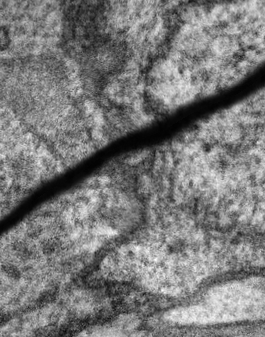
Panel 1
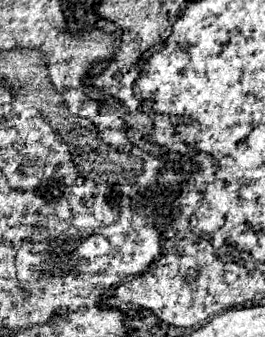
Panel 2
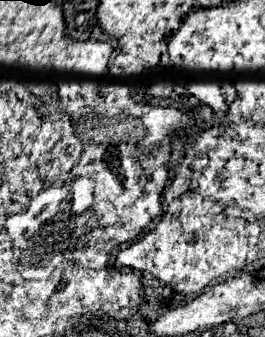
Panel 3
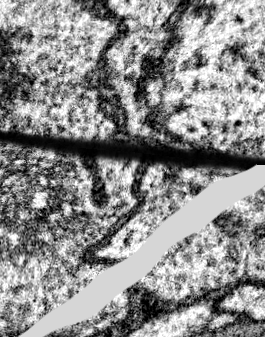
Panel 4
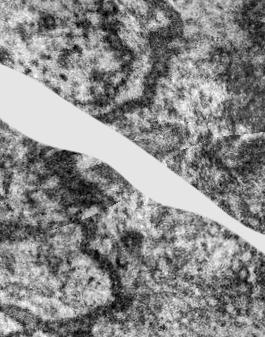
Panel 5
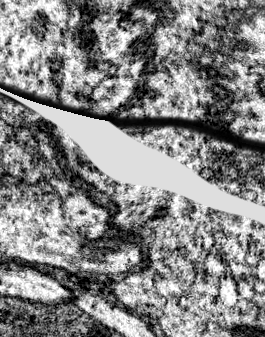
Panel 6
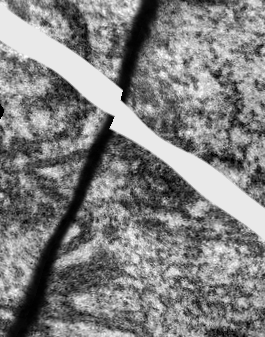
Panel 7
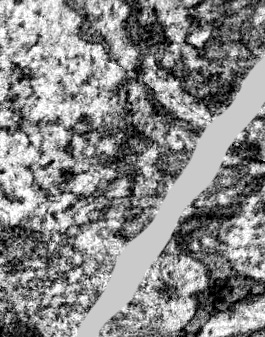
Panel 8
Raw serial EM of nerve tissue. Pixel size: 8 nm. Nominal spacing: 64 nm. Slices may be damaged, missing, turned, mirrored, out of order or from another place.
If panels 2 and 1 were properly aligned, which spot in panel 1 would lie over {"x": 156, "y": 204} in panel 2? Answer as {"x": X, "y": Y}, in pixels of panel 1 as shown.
{"x": 134, "y": 169}

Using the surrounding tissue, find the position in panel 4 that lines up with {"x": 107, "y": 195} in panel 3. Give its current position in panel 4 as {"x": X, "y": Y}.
{"x": 83, "y": 194}

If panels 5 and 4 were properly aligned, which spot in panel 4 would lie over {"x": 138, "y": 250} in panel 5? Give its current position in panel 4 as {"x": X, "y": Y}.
{"x": 89, "y": 206}

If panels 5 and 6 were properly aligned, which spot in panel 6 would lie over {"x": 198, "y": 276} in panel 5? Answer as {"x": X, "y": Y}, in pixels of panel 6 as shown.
{"x": 225, "y": 246}

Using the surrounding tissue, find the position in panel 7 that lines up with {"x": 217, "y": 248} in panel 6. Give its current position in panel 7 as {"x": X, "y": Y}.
{"x": 187, "y": 271}

